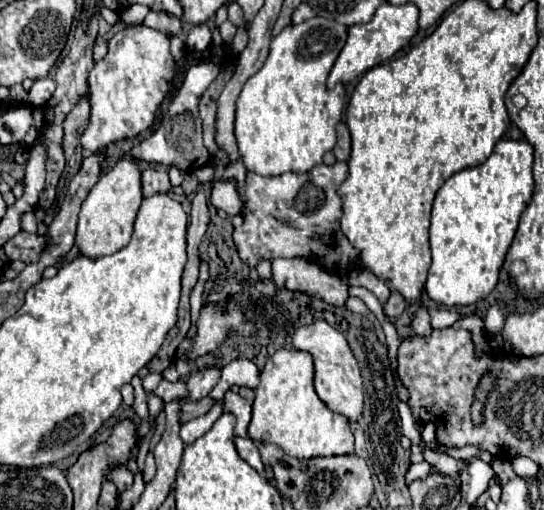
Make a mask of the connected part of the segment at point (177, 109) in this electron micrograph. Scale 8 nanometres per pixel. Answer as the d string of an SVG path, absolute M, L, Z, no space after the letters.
M198 63L192 65L186 71L184 83L178 91L178 95L174 97L174 101L170 103L168 113L164 115L160 127L142 143L138 143L136 147L132 147L132 157L134 159L142 159L148 163L158 163L158 165L176 165L182 171L194 171L202 165L206 165L210 161L210 153L202 143L202 121L198 117L198 103L202 93L206 91L206 87L218 77L220 67L214 63Z

